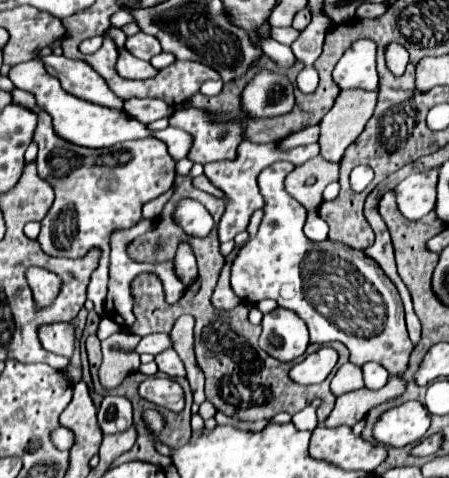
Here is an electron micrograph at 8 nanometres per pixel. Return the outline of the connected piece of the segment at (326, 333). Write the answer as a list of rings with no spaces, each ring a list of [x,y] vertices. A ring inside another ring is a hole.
[[[276,162],[258,176],[266,200],[264,218],[258,234],[240,250],[232,264],[234,292],[242,302],[256,304],[264,298],[272,298],[278,306],[296,310],[300,316],[304,314],[302,320],[308,320],[306,324],[312,342],[322,344],[340,340],[350,350],[352,364],[362,366],[366,362],[376,362],[382,364],[390,376],[400,376],[408,368],[414,346],[406,332],[404,306],[396,286],[372,258],[364,256],[362,250],[352,250],[346,244],[336,242],[314,244],[304,236],[302,226],[307,211],[284,188],[284,178],[292,170],[294,164]],[[374,290],[382,296],[384,306],[378,306],[378,300],[374,300]],[[310,300],[316,300],[316,306]]]

